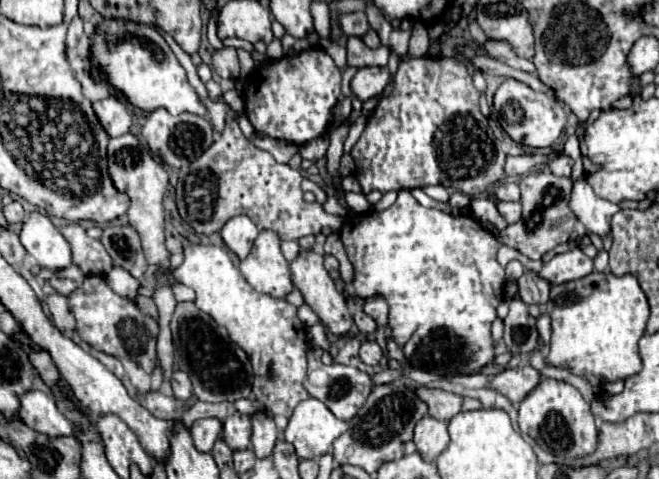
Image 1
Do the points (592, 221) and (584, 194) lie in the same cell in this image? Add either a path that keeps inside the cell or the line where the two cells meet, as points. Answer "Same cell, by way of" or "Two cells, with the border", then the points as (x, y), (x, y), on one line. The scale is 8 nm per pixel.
Same cell, by way of (587, 208)

